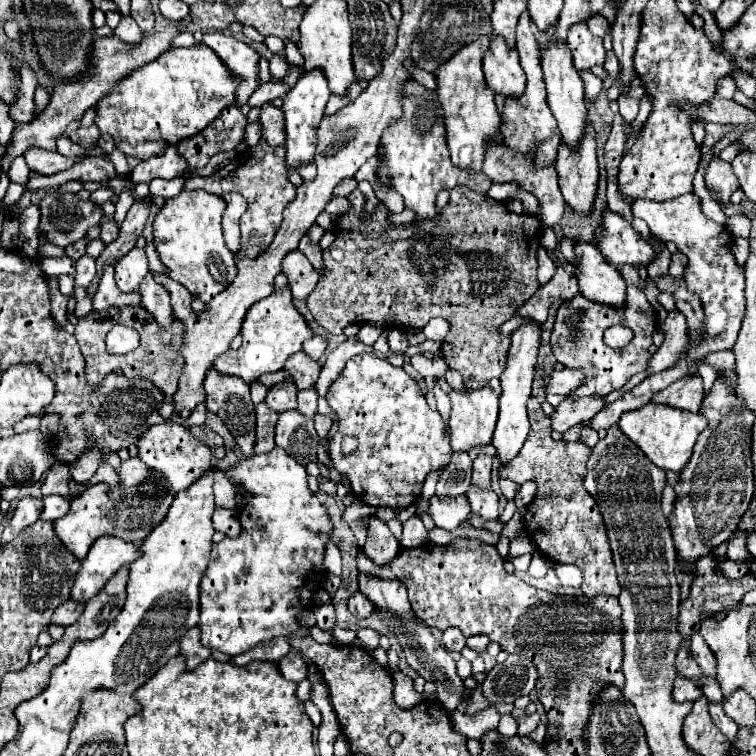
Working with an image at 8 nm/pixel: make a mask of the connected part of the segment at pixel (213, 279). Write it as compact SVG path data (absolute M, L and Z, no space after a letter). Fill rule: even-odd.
M183 190L169 198L159 210L153 222L153 244L165 266L165 274L175 282L181 282L193 298L209 302L223 292L237 276L235 258L223 240L221 216L225 212L225 200L203 190Z

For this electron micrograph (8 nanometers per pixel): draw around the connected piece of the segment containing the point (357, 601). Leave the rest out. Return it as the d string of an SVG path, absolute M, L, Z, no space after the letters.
M357 592L355 596L349 598L349 612L357 618L367 618L373 614L373 604L369 604L369 600L365 600L365 596L361 596L361 592Z

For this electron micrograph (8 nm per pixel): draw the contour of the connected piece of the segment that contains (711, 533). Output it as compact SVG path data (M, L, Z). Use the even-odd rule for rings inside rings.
M717 378L711 394L703 398L701 414L709 420L709 426L713 426L713 428L707 428L705 432L701 432L701 436L695 444L693 456L679 476L679 484L675 486L675 492L677 492L675 514L669 520L675 548L677 548L677 556L683 564L685 572L691 572L695 568L695 562L701 556L709 554L713 550L713 546L719 546L721 542L727 542L733 536L733 532L737 530L737 526L741 522L741 516L749 508L749 502L751 502L753 490L755 490L755 486L753 486L753 462L751 462L751 448L749 448L753 412L749 412L745 408L745 404L735 396L735 392L731 392L727 388L727 384L721 378Z

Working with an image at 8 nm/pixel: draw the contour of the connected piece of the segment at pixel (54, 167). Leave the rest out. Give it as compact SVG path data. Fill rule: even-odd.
M29 148L23 158L27 160L29 168L39 174L57 174L61 170L71 168L77 162L75 158L61 156L59 152L45 152L41 148Z

